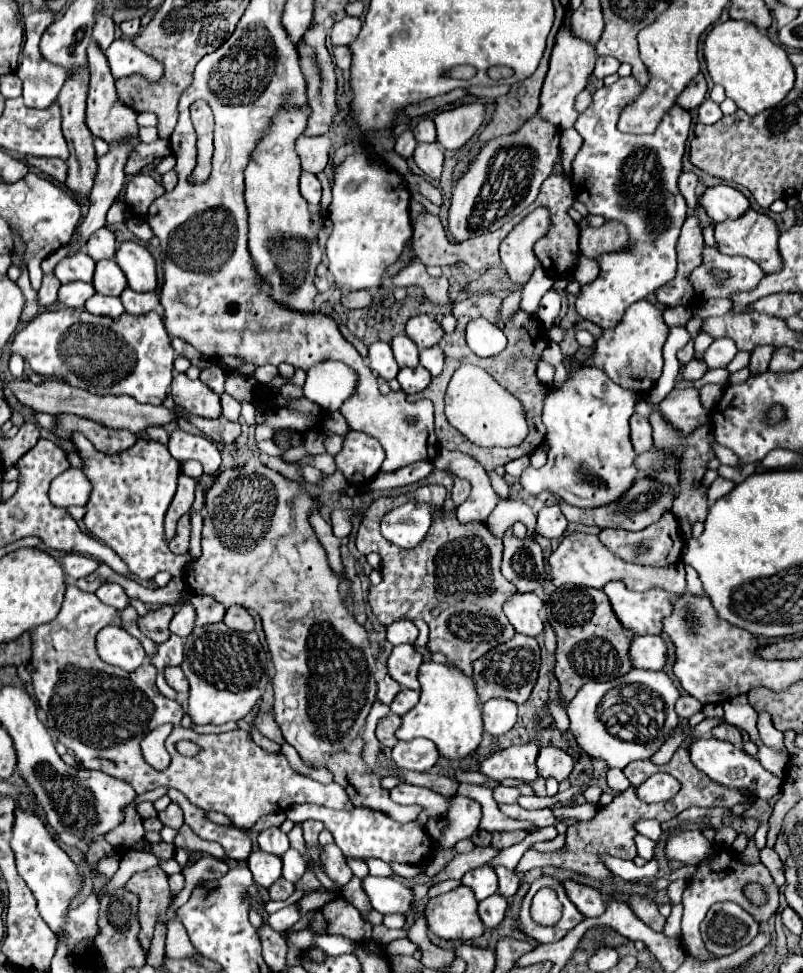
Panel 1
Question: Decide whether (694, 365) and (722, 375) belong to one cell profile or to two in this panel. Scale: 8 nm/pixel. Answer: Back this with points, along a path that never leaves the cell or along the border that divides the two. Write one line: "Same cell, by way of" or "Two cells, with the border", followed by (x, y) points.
Two cells, with the border (679, 379), (697, 381), (700, 380), (710, 369)

